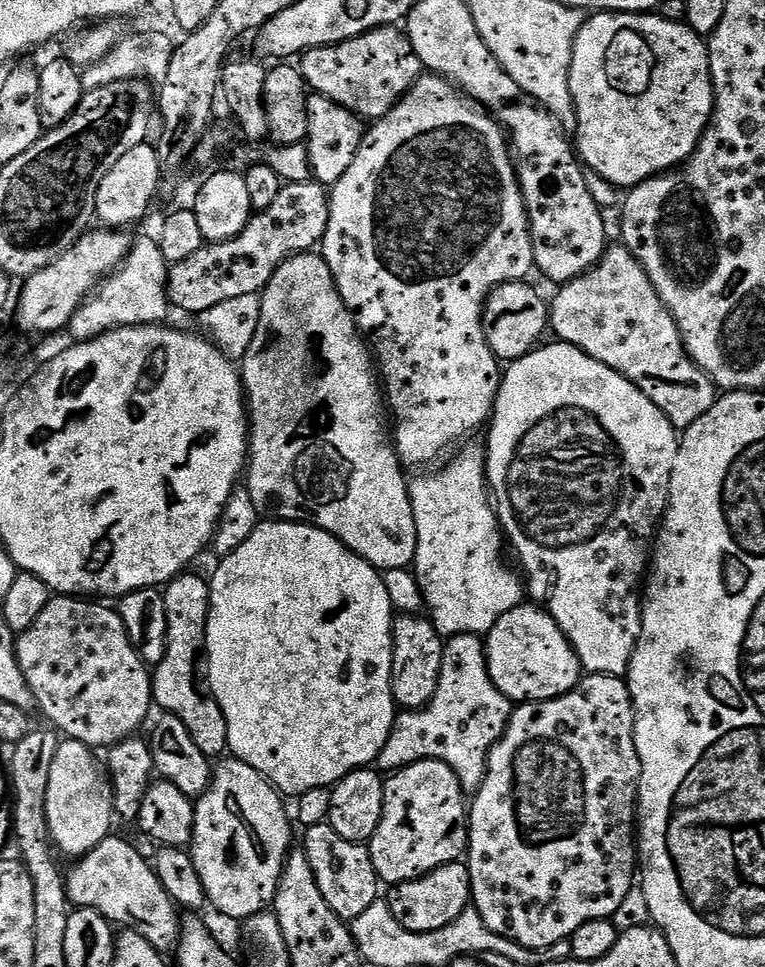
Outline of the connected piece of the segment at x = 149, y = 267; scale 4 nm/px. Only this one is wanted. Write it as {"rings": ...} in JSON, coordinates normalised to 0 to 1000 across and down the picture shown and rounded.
{"rings":[[[203,247],[176,249],[167,268],[146,282],[114,310],[99,328],[94,330],[94,352],[123,352],[150,339],[178,338],[182,335],[214,335],[222,324],[220,309],[220,278],[222,274],[212,267],[212,259]]]}

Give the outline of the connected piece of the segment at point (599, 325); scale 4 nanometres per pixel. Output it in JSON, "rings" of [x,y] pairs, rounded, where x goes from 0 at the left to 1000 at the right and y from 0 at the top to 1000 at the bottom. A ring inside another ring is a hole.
{"rings":[[[814,254],[796,255],[791,260],[790,266],[779,273],[779,276],[773,277],[769,281],[761,282],[756,287],[742,291],[731,299],[732,302],[723,310],[719,310],[719,339],[720,342],[727,342],[725,351],[728,353],[749,356],[752,360],[758,360],[771,370],[776,370],[782,374],[787,374],[792,378],[797,378],[808,387],[821,390],[829,397],[835,397],[839,407],[844,407],[844,412],[850,412],[850,416],[855,416],[855,420],[860,420],[869,428],[873,429],[873,435],[878,437],[886,445],[893,445],[903,441],[907,436],[912,436],[912,432],[918,432],[918,428],[923,428],[923,424],[928,424],[936,419],[939,413],[939,402],[924,387],[916,383],[914,378],[906,374],[899,366],[899,361],[894,358],[894,349],[889,346],[889,338],[884,336],[884,331],[868,314],[865,308],[860,304],[860,300],[850,292],[847,281],[837,273],[834,267]]]}

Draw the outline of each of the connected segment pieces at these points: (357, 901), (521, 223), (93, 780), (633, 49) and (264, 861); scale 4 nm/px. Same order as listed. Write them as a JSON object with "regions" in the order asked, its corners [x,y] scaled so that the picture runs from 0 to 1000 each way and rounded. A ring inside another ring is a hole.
{"regions":[[[[425,850],[416,854],[397,856],[397,873],[395,879],[400,883],[405,896],[410,900],[410,908],[416,912],[416,920],[421,920],[421,929],[450,952],[459,953],[484,941],[486,934],[498,926],[499,911],[492,904],[485,880],[475,872],[447,867],[442,858]]],[[[569,77],[550,78],[542,90],[507,116],[507,119],[485,129],[484,135],[476,142],[476,148],[471,150],[463,172],[452,176],[452,180],[441,190],[433,191],[431,206],[434,216],[424,243],[421,264],[439,287],[444,307],[465,328],[467,339],[480,349],[489,361],[489,368],[499,386],[505,418],[511,429],[512,426],[518,429],[515,458],[523,479],[535,485],[549,484],[553,480],[574,481],[597,462],[595,459],[600,455],[609,454],[616,447],[622,447],[631,438],[634,442],[639,437],[648,421],[648,408],[654,405],[656,392],[656,376],[643,365],[633,344],[633,315],[638,313],[638,306],[654,294],[668,294],[690,287],[690,284],[698,281],[701,272],[695,233],[690,231],[690,212],[685,209],[685,198],[680,194],[680,183],[672,169],[672,157],[667,152],[665,142],[654,125],[633,109],[617,102],[610,95],[603,94],[591,84]]],[[[82,764],[75,774],[68,794],[65,794],[65,807],[61,813],[60,827],[58,829],[59,846],[63,848],[63,863],[67,872],[75,878],[80,877],[93,887],[103,887],[123,879],[137,869],[148,863],[146,848],[153,847],[150,838],[150,814],[140,793],[125,784],[127,779],[114,769],[101,765]]],[[[861,14],[773,16],[753,40],[745,87],[753,103],[757,160],[778,181],[808,196],[825,196],[841,186],[880,177],[901,165],[936,112],[936,88],[931,86],[924,44],[898,24],[868,21]]],[[[307,784],[289,785],[281,791],[276,814],[267,819],[265,823],[255,828],[256,850],[252,855],[252,865],[248,872],[248,884],[254,896],[259,900],[259,904],[264,908],[267,919],[272,925],[272,935],[276,938],[282,938],[290,946],[299,947],[303,951],[318,953],[325,951],[328,947],[336,947],[340,943],[349,943],[357,938],[361,922],[366,919],[366,909],[371,904],[371,895],[376,892],[378,884],[384,877],[384,874],[382,874],[382,852],[384,853],[384,848],[379,843],[378,832],[375,836],[371,830],[374,830],[373,824],[361,818],[361,814],[341,798],[332,796],[332,792],[322,792],[322,788]]]]}

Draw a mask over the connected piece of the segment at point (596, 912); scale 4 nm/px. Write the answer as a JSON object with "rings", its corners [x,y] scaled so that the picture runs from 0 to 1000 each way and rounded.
{"rings":[[[769,697],[759,702],[748,716],[740,717],[737,720],[725,721],[722,724],[706,724],[701,727],[681,727],[678,731],[669,737],[669,746],[664,749],[659,762],[643,774],[642,781],[638,782],[638,798],[633,801],[633,808],[626,818],[620,821],[620,826],[614,831],[612,842],[612,879],[609,882],[609,892],[612,903],[614,904],[614,912],[617,913],[616,934],[630,945],[630,949],[641,962],[646,962],[652,968],[668,968],[676,972],[682,978],[698,980],[702,982],[720,982],[729,974],[742,972],[761,958],[766,958],[766,953],[773,951],[792,951],[799,949],[808,941],[808,937],[813,937],[813,931],[818,929],[818,925],[824,925],[824,920],[834,910],[834,828],[837,826],[837,785],[834,784],[834,776],[831,775],[831,735],[826,729],[826,719],[821,713],[820,702],[808,699],[786,699],[783,697]]]}

